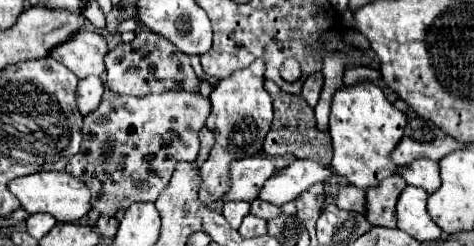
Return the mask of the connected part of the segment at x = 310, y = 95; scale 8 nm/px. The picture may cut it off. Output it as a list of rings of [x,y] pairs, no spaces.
[[[313,73],[313,75],[305,81],[303,93],[301,93],[301,97],[309,103],[309,107],[315,107],[315,105],[317,105],[321,89],[323,89],[323,77],[321,77],[321,73]]]

